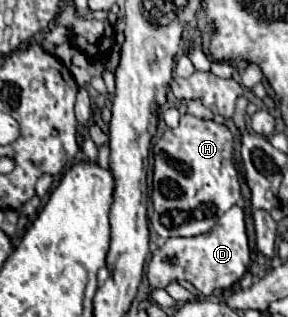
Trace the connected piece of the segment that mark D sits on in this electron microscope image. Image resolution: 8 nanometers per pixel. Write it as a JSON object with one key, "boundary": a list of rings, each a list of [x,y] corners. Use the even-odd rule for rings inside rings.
{"boundary":[[[239,205],[231,207],[217,225],[203,235],[197,237],[171,237],[165,245],[153,255],[147,277],[151,287],[167,287],[171,281],[185,281],[191,283],[199,295],[211,297],[215,289],[229,289],[237,283],[251,263],[251,251],[245,235],[245,219],[243,209]]]}

